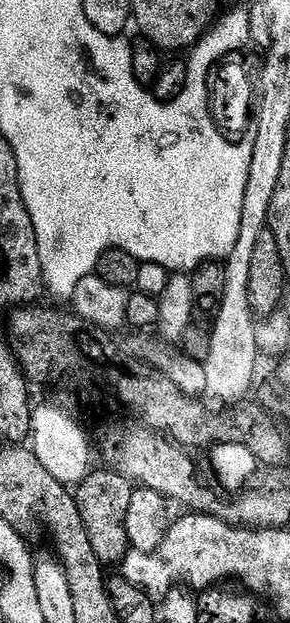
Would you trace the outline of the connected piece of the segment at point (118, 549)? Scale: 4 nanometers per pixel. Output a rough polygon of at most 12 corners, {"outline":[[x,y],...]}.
{"outline":[[92,470],[74,488],[86,544],[104,567],[130,552],[132,480]]}

